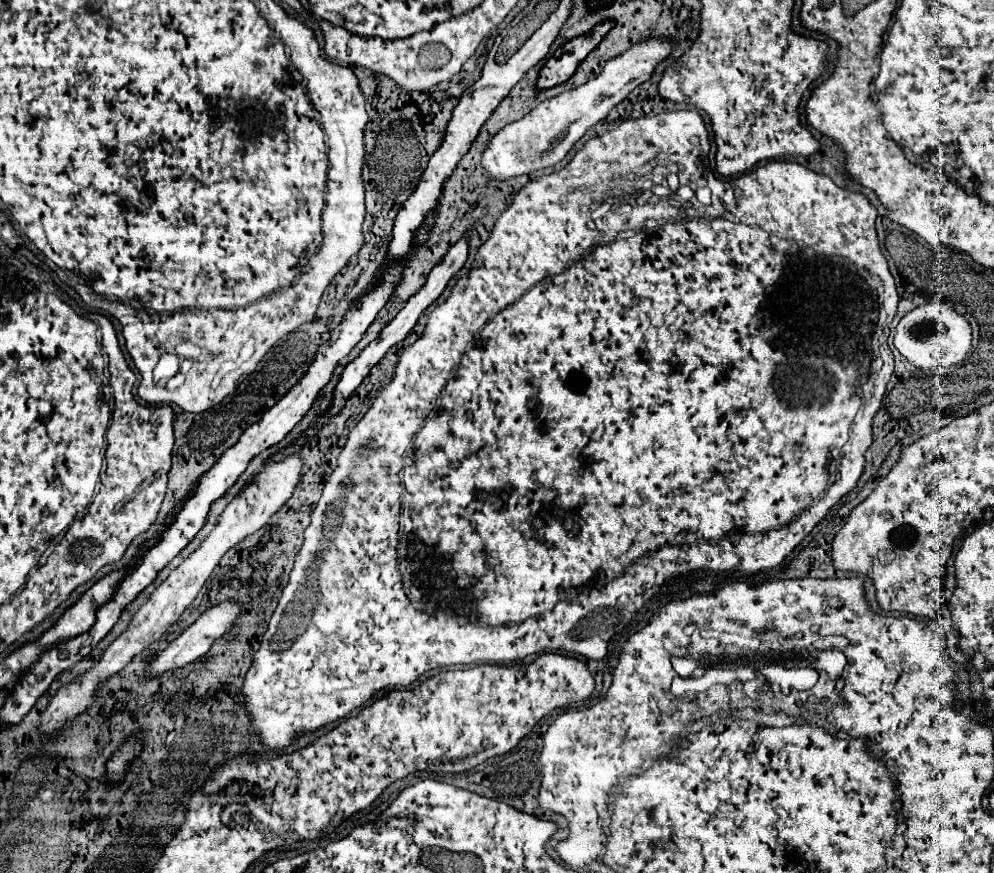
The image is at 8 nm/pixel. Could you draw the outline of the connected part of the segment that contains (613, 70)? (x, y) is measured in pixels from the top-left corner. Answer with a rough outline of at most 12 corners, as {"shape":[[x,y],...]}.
{"shape":[[671,42],[609,60],[487,142],[491,180],[555,166],[649,80]]}

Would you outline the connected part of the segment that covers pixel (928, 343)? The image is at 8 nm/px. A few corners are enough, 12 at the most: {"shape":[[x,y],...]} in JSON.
{"shape":[[933,300],[903,316],[893,344],[919,370],[967,358],[971,326]]}

